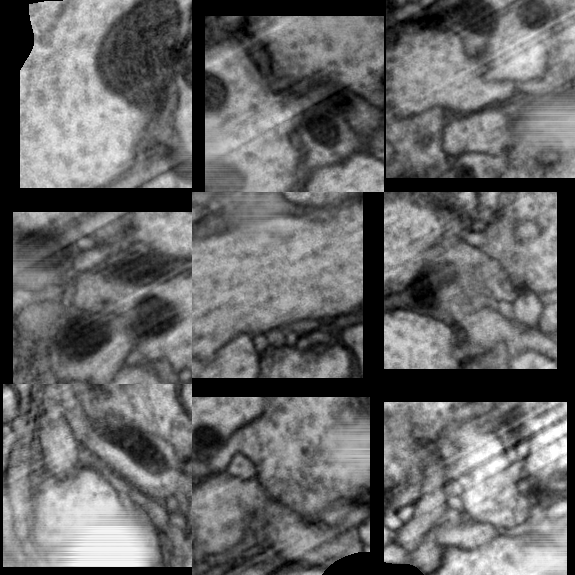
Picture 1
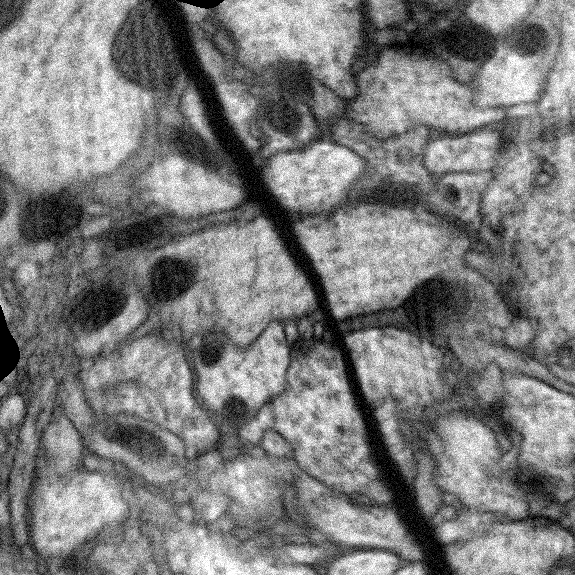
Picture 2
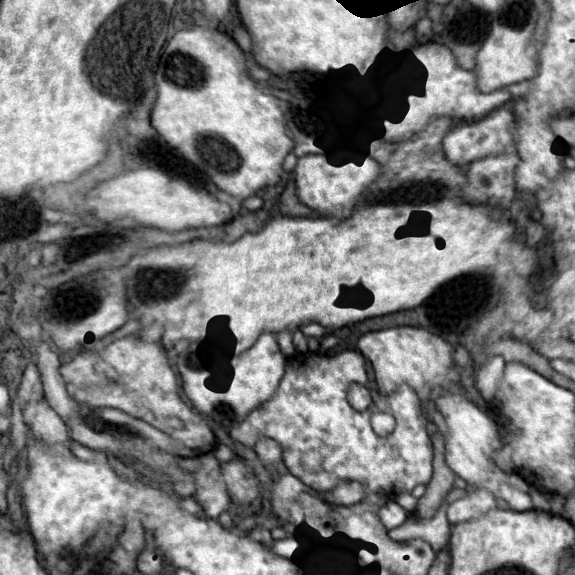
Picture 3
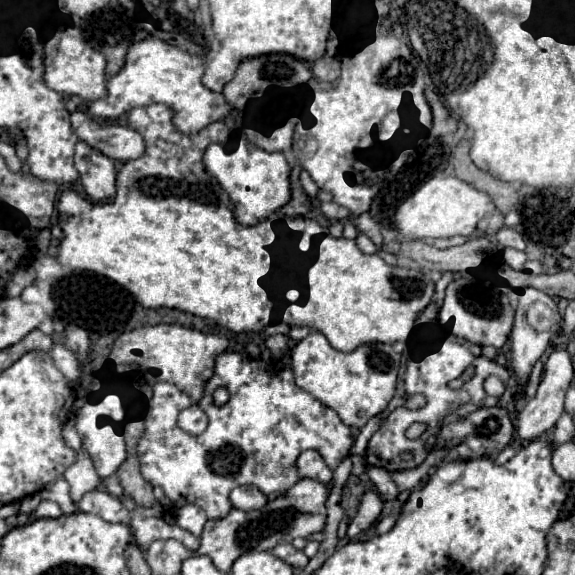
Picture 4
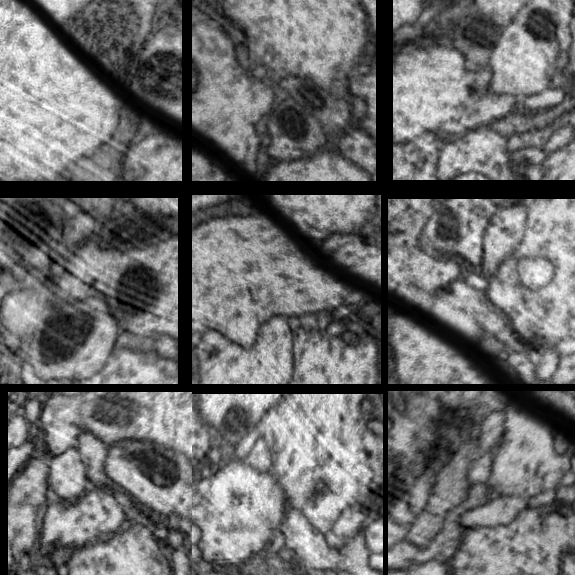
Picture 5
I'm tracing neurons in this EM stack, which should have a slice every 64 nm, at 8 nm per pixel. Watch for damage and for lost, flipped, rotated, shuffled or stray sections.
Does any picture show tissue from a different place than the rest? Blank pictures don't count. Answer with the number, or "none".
none

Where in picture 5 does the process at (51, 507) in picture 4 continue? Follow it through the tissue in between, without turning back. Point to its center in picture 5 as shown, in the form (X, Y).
(524, 464)

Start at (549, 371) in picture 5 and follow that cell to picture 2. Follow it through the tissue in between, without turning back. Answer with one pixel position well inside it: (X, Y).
(520, 334)

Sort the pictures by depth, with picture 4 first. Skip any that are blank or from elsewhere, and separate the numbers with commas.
4, 3, 2, 1, 5

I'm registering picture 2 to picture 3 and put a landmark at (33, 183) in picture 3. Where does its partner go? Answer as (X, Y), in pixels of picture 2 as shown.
(74, 175)

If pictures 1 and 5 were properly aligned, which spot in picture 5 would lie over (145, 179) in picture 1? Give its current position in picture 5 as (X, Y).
(127, 142)

